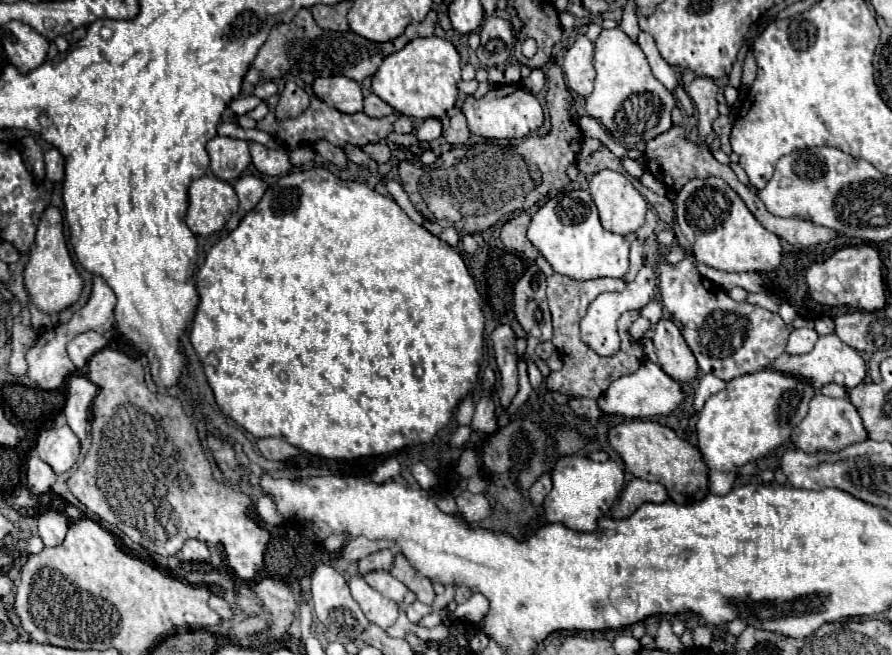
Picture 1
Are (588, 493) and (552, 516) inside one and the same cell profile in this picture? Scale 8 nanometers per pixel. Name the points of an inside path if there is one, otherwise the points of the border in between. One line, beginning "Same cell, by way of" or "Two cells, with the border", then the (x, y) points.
Same cell, by way of (569, 508)

